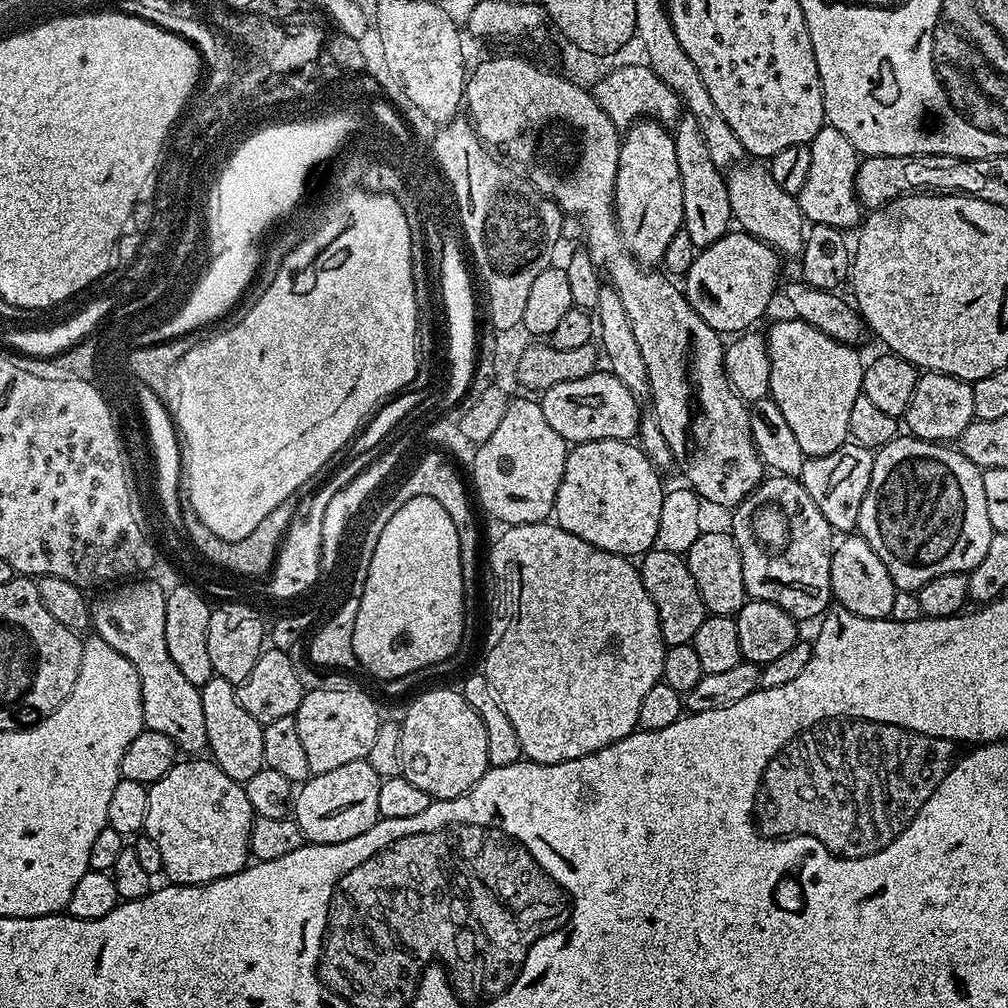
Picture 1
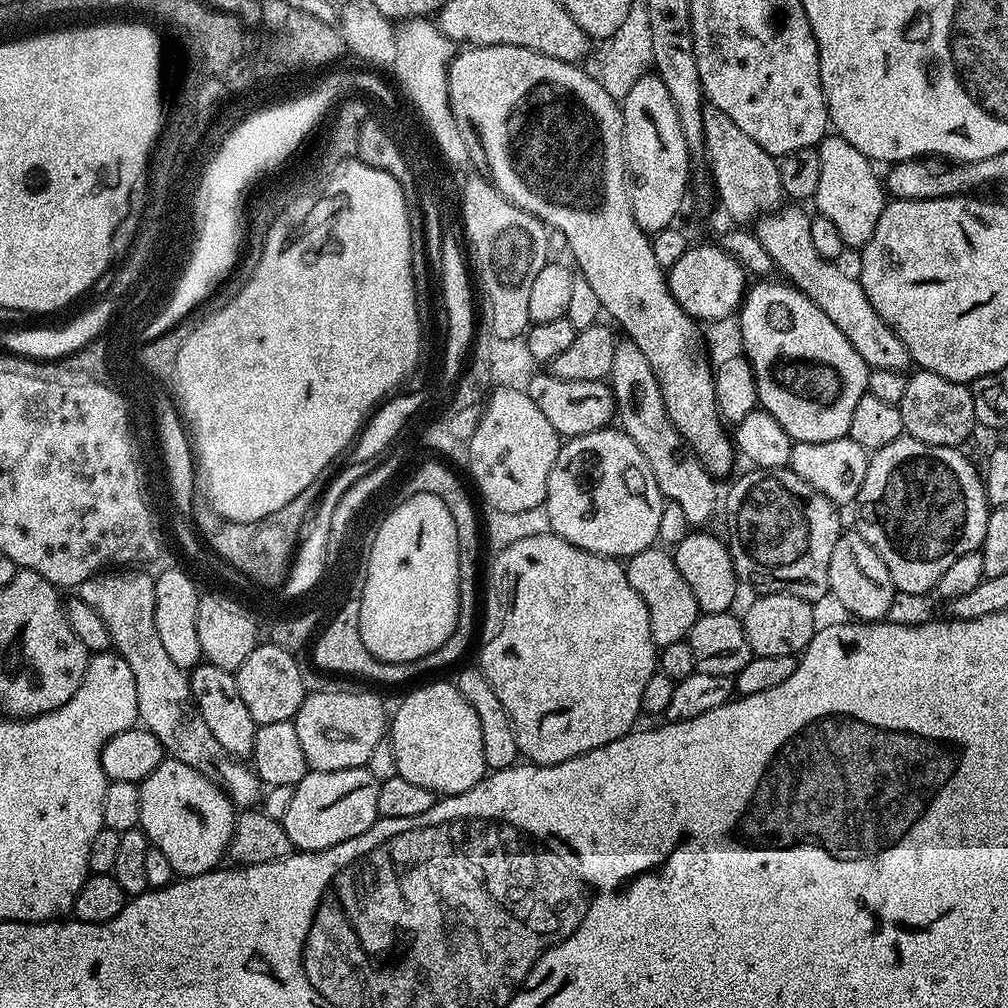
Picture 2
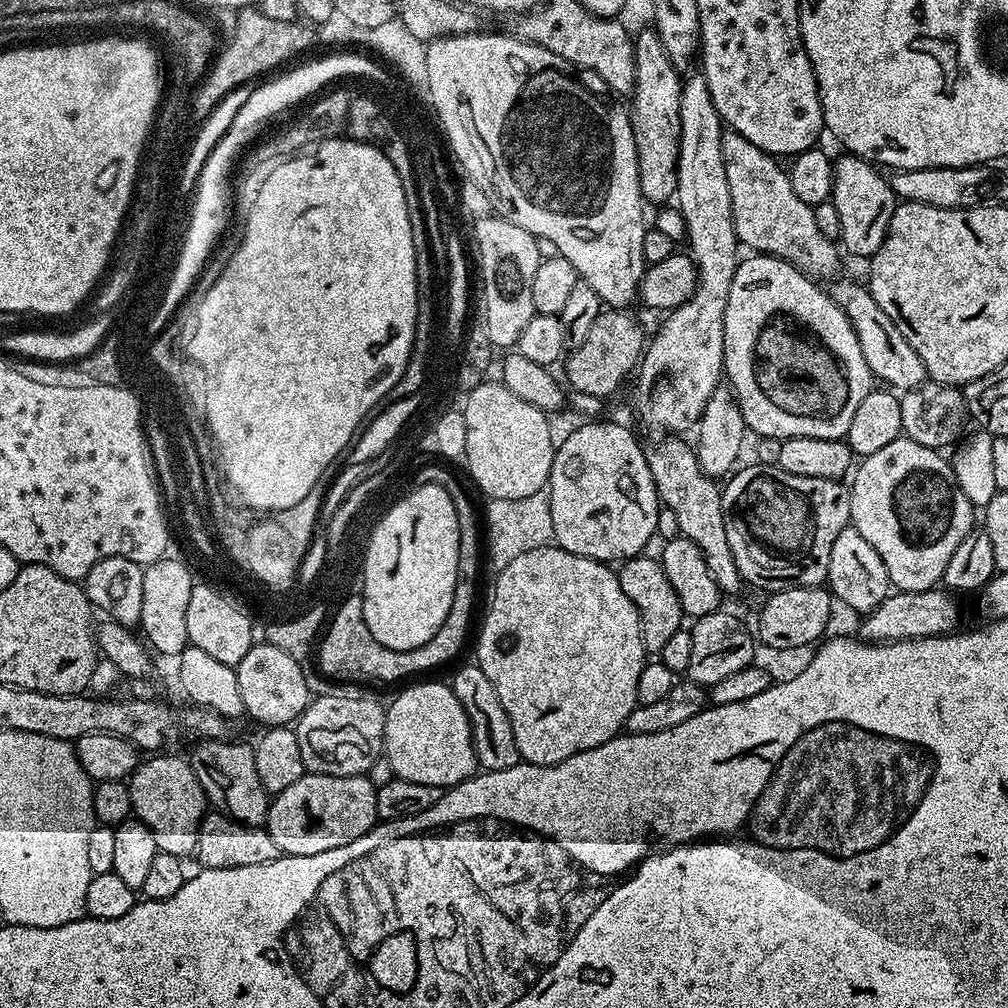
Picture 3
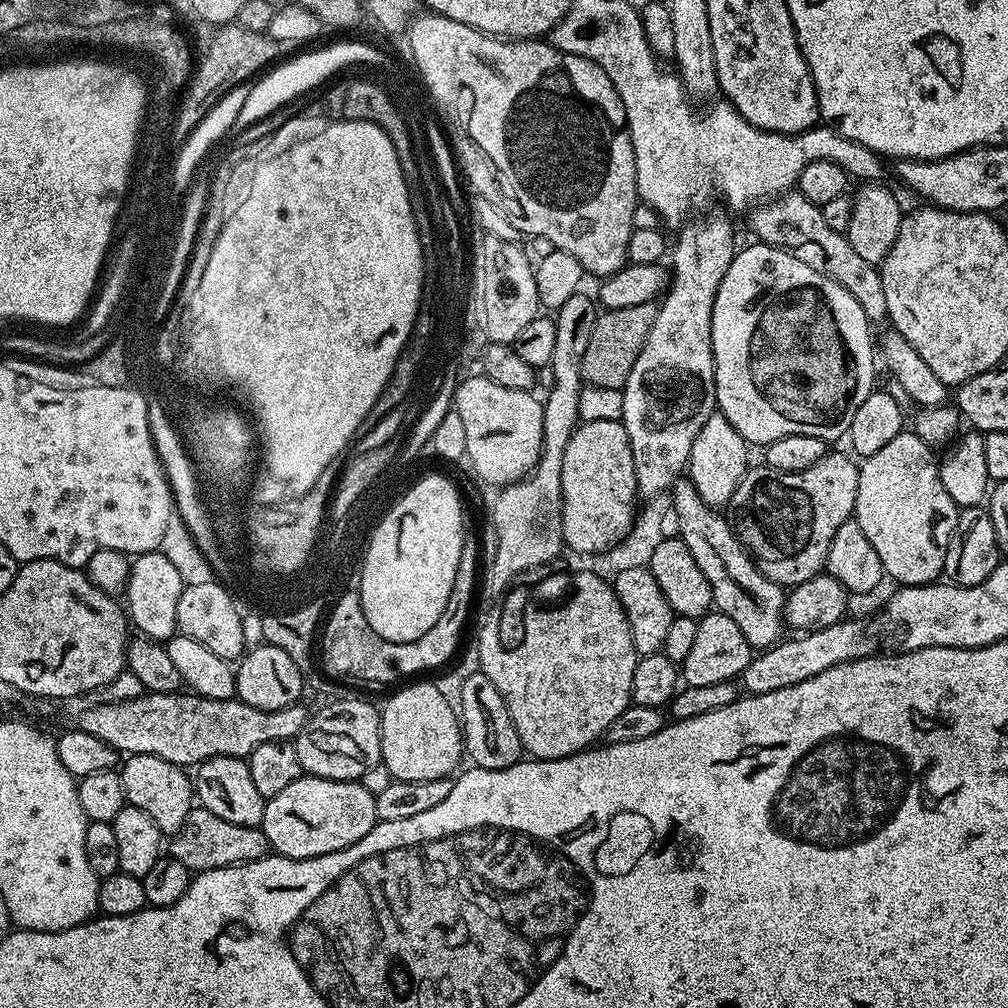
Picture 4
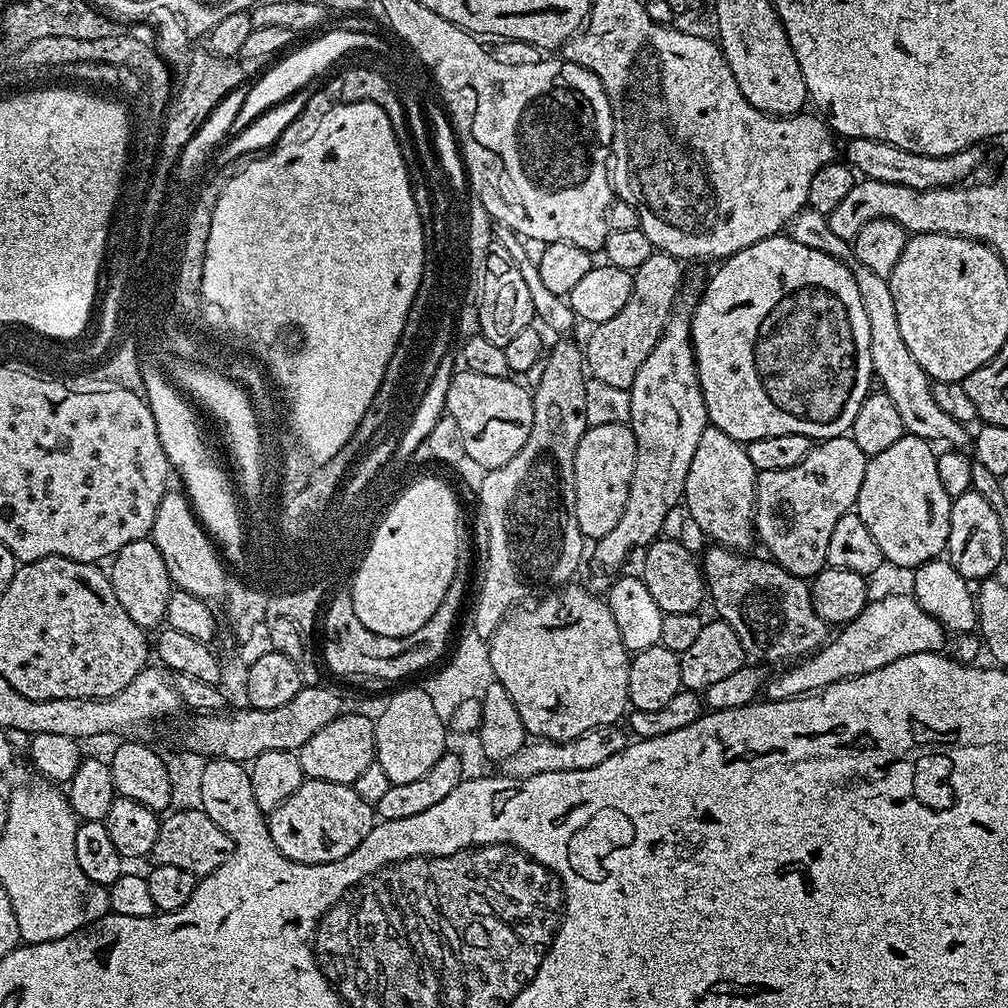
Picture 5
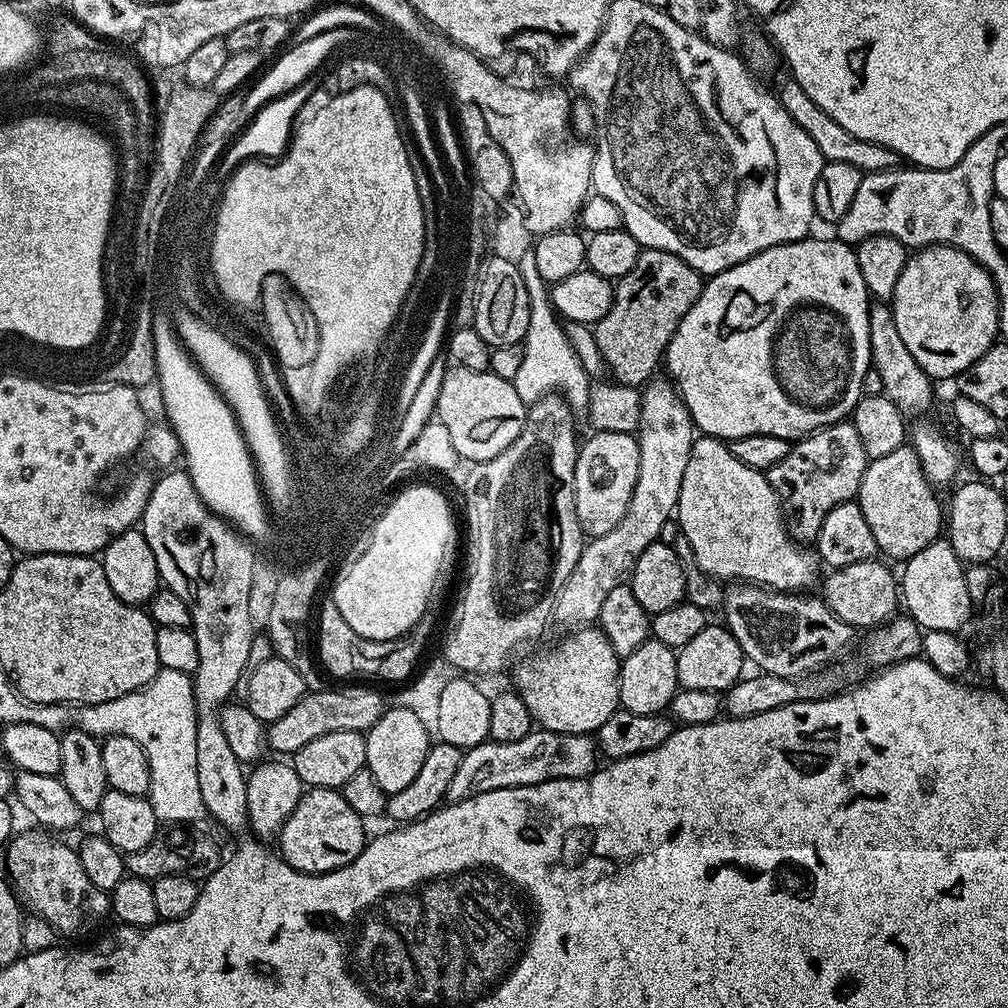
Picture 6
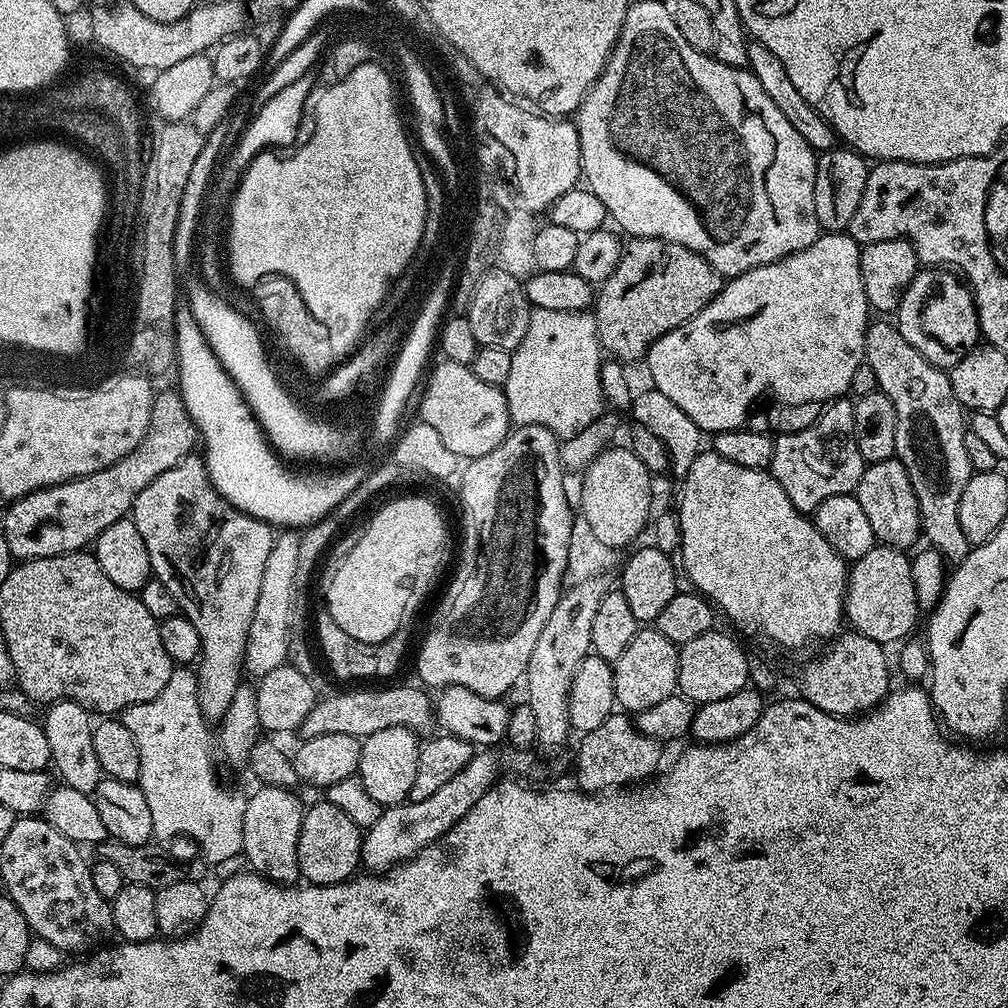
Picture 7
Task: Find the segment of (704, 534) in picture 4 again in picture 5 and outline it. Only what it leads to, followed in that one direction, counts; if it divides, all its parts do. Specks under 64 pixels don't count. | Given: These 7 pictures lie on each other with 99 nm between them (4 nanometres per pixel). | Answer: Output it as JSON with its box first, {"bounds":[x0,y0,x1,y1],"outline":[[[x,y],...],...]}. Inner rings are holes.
{"bounds":[702,546,830,662],"outline":[[[712,546],[705,556],[702,556],[702,571],[704,574],[704,582],[706,585],[707,595],[710,597],[710,604],[716,607],[715,615],[719,619],[725,620],[729,626],[734,630],[734,634],[738,634],[738,642],[742,642],[745,653],[749,657],[752,656],[753,661],[764,662],[760,660],[788,660],[791,656],[796,656],[794,658],[804,658],[809,654],[816,651],[817,648],[821,647],[829,639],[830,628],[829,625],[825,624],[822,618],[818,618],[818,614],[814,610],[812,605],[812,590],[807,579],[790,574],[782,566],[778,566],[775,562],[769,562],[767,559],[759,560],[756,556],[748,556],[752,554],[741,554],[739,551],[733,550],[731,548],[725,548],[723,546]]]}

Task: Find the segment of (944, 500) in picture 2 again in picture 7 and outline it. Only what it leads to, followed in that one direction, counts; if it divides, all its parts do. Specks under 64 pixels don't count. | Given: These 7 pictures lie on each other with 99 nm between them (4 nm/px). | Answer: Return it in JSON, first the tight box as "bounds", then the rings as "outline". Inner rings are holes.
{"bounds":[854,458,921,550],"outline":[[[893,458],[867,465],[854,495],[862,502],[862,511],[881,545],[908,550],[916,539],[921,539],[919,502],[902,461]]]}

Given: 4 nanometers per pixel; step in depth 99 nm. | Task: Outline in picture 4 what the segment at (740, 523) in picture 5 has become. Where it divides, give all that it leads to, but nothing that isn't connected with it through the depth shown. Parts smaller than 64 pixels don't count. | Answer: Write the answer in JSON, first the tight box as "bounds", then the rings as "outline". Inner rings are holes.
{"bounds":[686,410,750,510],"outline":[[[719,410],[712,412],[710,418],[706,418],[706,426],[698,430],[698,438],[694,438],[694,446],[690,446],[686,469],[687,479],[692,481],[698,494],[702,494],[702,502],[717,510],[731,505],[734,490],[738,490],[750,467],[748,452],[749,444],[744,441],[742,434],[738,434],[738,430],[734,430],[734,426],[730,426],[728,419]]]}

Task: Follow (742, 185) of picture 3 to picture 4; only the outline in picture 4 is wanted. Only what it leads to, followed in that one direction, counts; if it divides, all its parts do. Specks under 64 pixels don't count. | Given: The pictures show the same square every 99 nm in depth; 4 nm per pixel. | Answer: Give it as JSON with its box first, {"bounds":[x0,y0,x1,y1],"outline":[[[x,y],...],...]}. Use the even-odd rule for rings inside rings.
{"bounds":[751,190,888,325],"outline":[[[793,190],[751,209],[751,216],[752,232],[756,235],[753,237],[759,243],[795,250],[802,259],[809,264],[815,264],[846,290],[850,290],[850,294],[854,294],[854,302],[862,306],[866,318],[873,325],[888,320],[886,293],[882,290],[879,267],[861,258],[854,250],[854,246],[850,246],[845,233],[830,230],[826,218],[822,218],[821,205],[802,198],[799,190]]]}

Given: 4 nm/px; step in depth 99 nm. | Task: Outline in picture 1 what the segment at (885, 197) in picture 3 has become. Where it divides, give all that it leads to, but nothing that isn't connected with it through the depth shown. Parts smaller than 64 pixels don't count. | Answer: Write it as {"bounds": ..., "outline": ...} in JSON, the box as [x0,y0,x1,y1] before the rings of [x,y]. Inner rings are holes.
{"bounds":[795,123,862,230],"outline":[[[825,123],[824,127],[814,134],[810,150],[810,170],[802,190],[795,193],[798,206],[802,210],[805,221],[809,225],[821,224],[834,226],[841,230],[855,229],[862,220],[862,205],[856,196],[856,171],[861,162],[856,148],[842,134],[842,130],[834,130],[834,126]]]}

